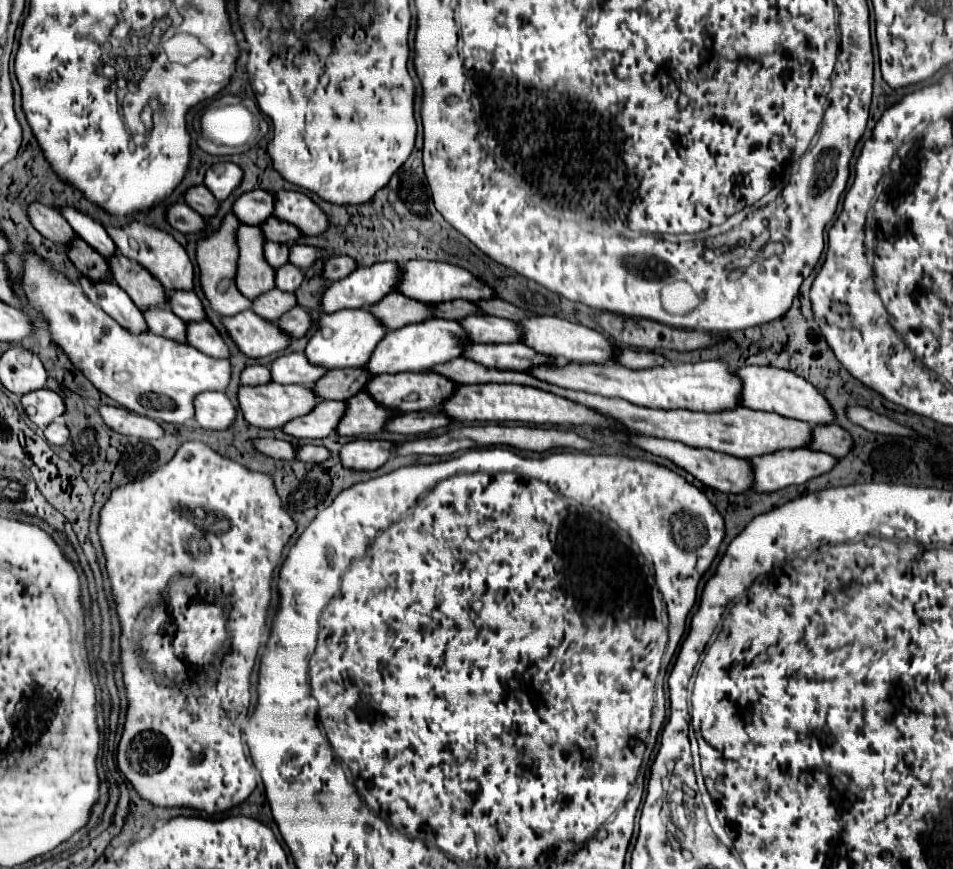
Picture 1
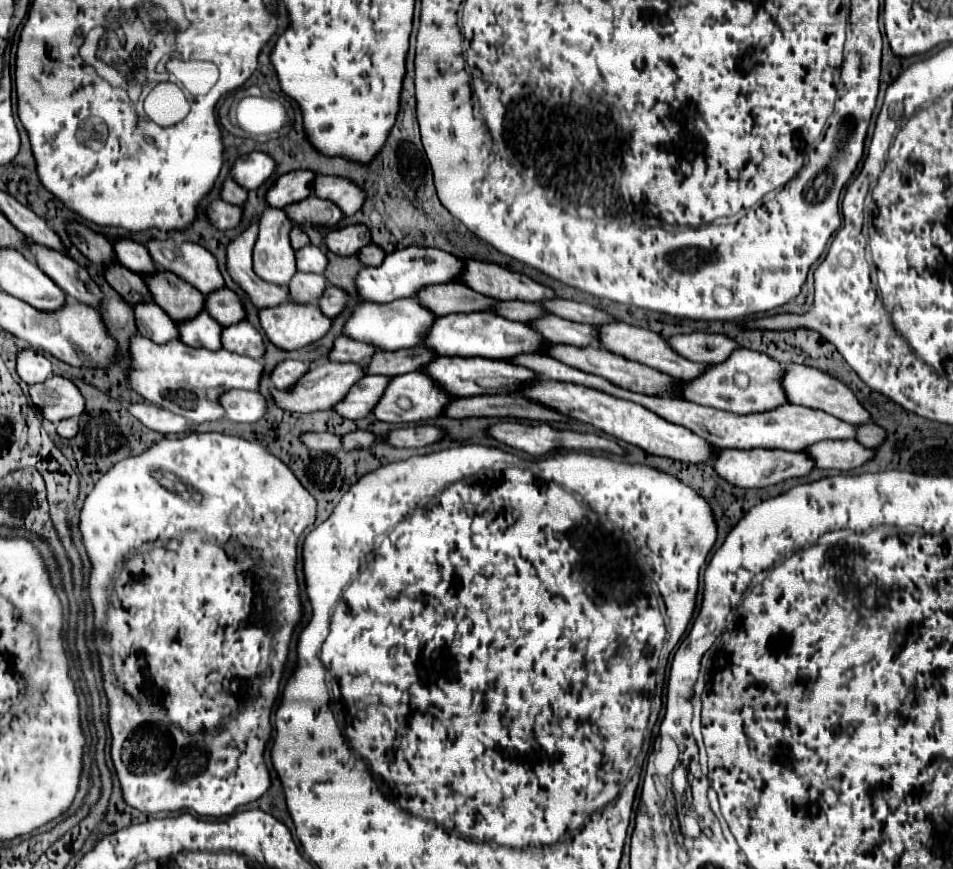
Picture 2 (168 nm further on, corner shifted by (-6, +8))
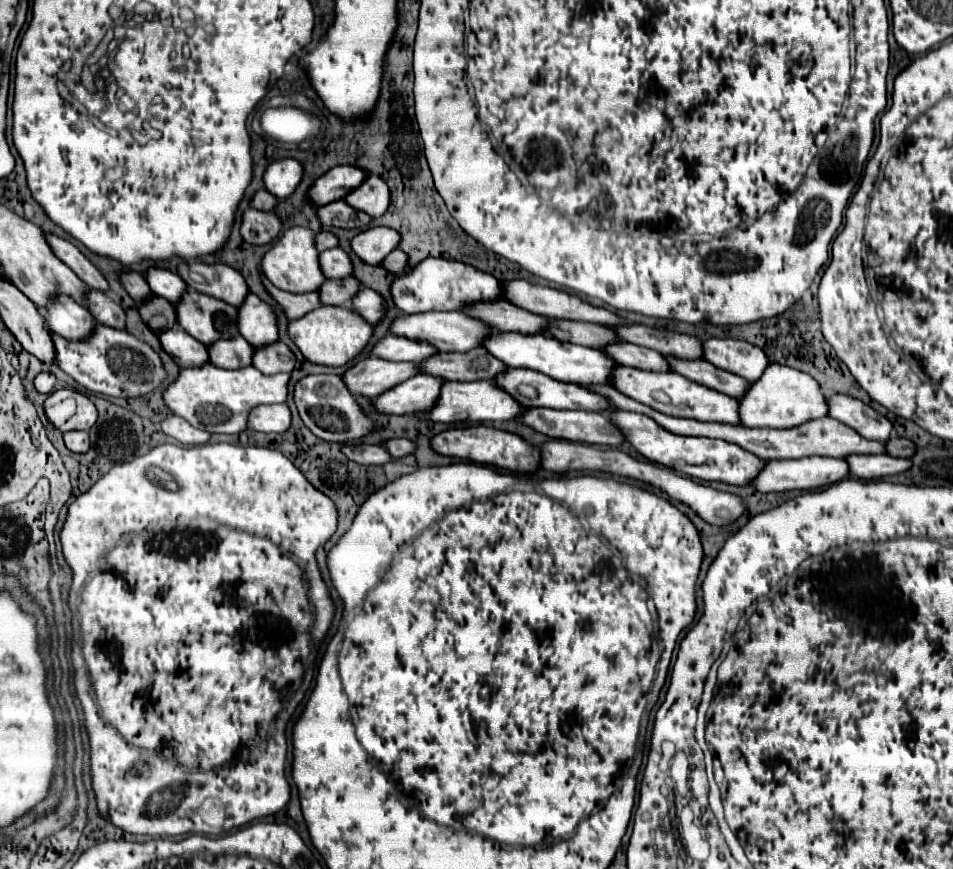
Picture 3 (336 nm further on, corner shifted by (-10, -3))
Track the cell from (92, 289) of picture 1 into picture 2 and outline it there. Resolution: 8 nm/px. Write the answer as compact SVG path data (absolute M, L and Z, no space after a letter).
M143 302L143 306L135 308L135 324L141 336L151 338L153 342L169 342L173 338L179 338L177 326L167 314L155 304L155 302Z

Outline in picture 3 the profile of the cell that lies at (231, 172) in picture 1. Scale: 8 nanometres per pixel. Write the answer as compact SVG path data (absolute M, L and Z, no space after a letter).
M281 159L267 167L265 171L265 189L279 199L289 197L303 179L303 165L297 159Z

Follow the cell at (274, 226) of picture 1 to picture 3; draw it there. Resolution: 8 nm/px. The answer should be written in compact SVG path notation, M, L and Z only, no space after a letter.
M345 199L331 201L319 209L319 219L325 227L345 227L345 229L363 229L371 225L369 213L363 213L351 205L347 205Z

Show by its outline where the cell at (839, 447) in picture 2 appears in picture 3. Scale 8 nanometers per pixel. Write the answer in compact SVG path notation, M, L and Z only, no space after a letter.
M849 455L845 457L851 475L857 479L881 479L903 473L911 467L911 459L897 459L889 455Z

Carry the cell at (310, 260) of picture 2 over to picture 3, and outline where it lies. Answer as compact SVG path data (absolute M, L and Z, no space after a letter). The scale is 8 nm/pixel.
M341 247L323 251L319 257L319 263L321 263L327 279L341 279L341 277L349 277L353 273L351 255Z

